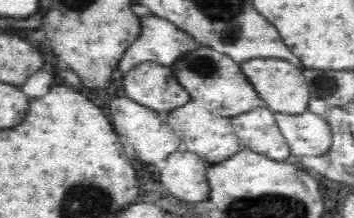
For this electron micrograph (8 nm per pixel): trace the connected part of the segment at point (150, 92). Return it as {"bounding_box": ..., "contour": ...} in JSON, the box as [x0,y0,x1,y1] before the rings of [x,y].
{"bounding_box":[122,64,193,113],"contour":[[[139,64],[124,74],[122,82],[125,96],[158,113],[169,113],[193,101],[172,68],[161,64]]]}

